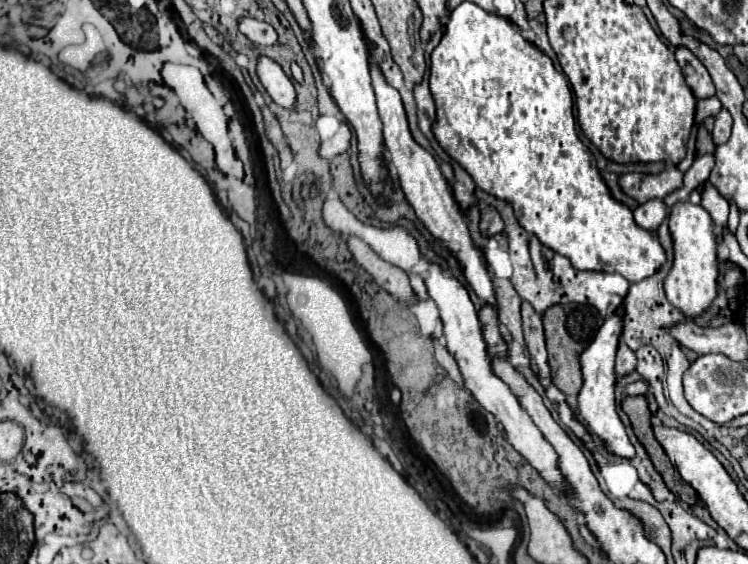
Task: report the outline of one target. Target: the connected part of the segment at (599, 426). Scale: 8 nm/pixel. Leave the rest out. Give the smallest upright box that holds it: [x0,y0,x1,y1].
[578,315,636,459]

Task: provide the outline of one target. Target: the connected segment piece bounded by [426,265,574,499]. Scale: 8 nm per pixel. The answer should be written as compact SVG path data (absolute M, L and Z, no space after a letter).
M430 265L430 275L426 279L426 289L428 289L428 295L436 301L438 309L440 309L440 317L442 317L442 323L444 323L444 335L446 335L444 337L446 339L446 349L454 355L454 359L456 359L456 363L460 367L460 373L464 377L464 387L478 399L478 403L486 411L490 411L492 415L498 415L498 419L504 425L504 431L508 435L510 445L540 473L540 477L552 489L556 489L556 493L560 497L570 499L574 489L572 489L572 485L568 483L568 479L562 475L562 471L558 467L558 453L546 441L546 437L540 433L540 429L534 425L532 417L522 409L522 405L518 403L518 399L514 397L510 387L492 369L492 357L488 353L488 345L486 345L484 335L482 335L482 325L478 321L478 313L474 309L474 303L470 301L468 291L456 279L446 277L438 265Z

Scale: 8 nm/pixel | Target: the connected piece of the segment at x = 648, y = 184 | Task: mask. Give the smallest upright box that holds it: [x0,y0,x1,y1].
[618,167,682,203]

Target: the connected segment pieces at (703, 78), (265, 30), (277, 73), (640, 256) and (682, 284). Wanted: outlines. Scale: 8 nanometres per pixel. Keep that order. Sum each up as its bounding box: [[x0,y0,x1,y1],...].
[[676,47,716,99],[238,17,278,45],[256,55,296,107],[430,3,666,283],[664,203,718,317]]

